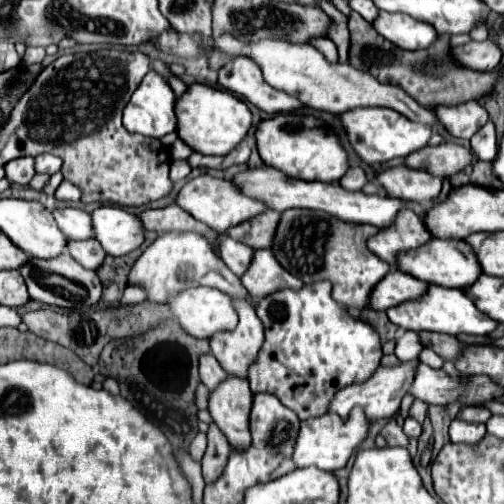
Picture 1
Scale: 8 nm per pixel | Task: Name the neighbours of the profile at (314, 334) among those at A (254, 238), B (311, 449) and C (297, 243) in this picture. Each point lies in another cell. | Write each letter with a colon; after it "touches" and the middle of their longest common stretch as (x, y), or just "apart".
A: apart
B: touches (313, 416)
C: touches (331, 292)

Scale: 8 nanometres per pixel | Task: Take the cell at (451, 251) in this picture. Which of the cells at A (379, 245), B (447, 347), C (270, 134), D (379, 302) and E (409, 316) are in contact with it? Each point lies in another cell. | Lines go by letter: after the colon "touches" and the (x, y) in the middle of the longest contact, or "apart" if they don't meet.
A: touches (412, 250)
B: apart
C: apart
D: touches (414, 276)
E: touches (448, 287)

